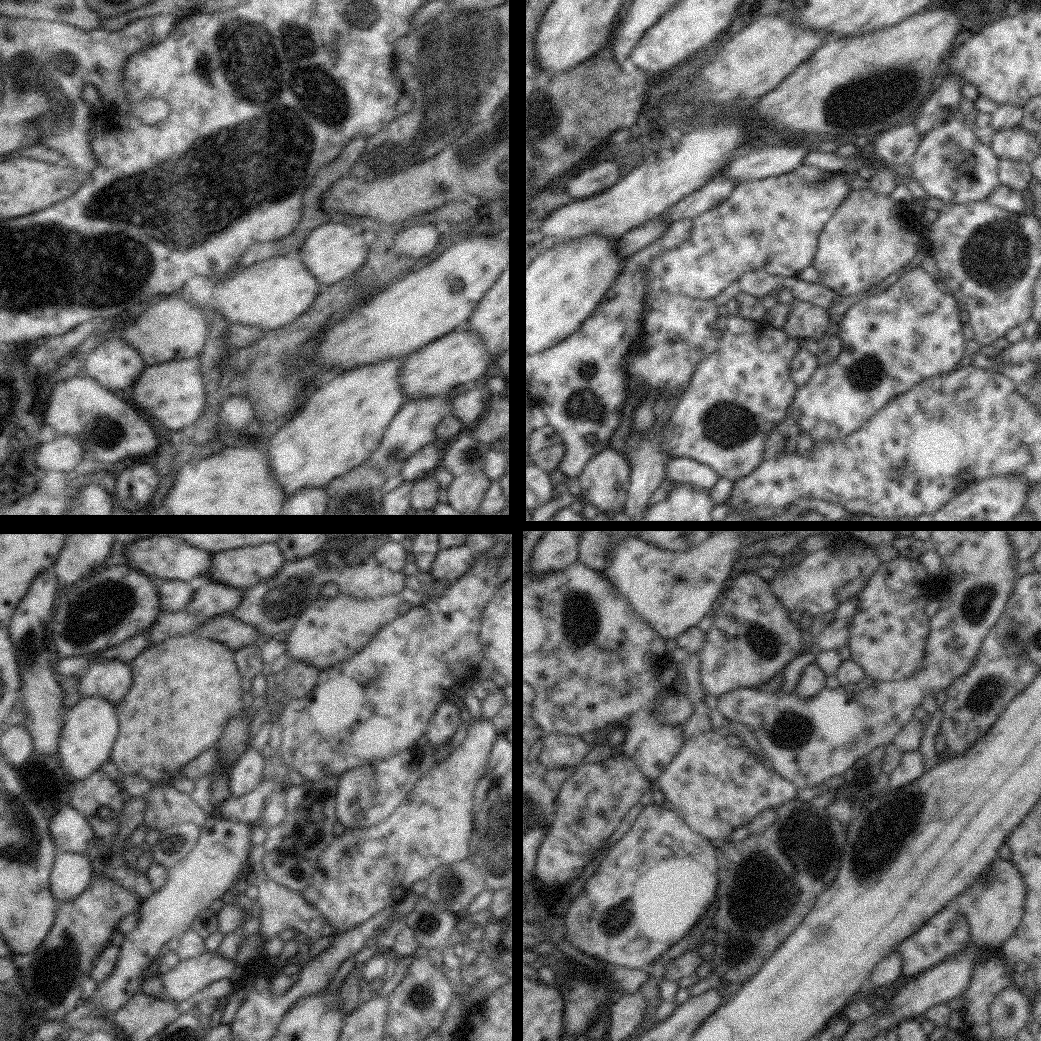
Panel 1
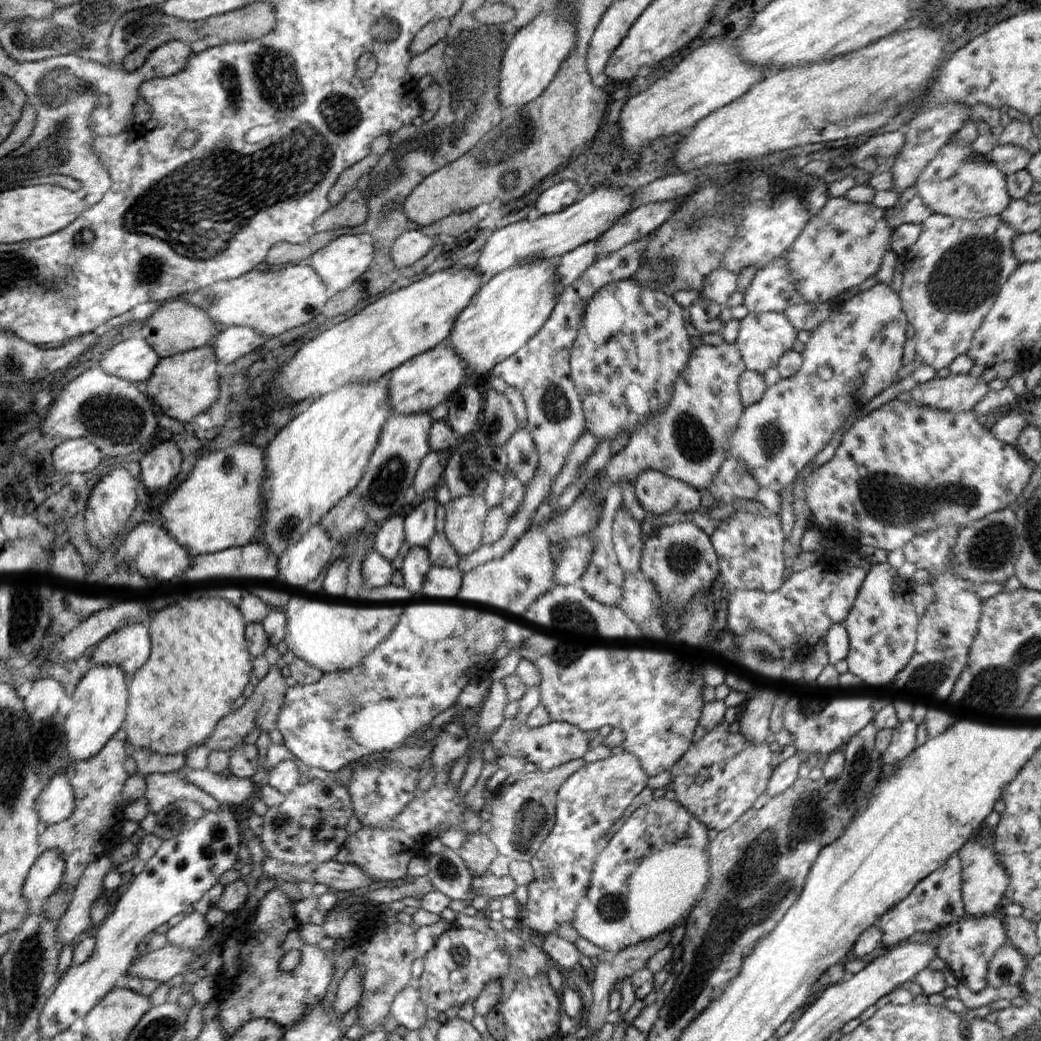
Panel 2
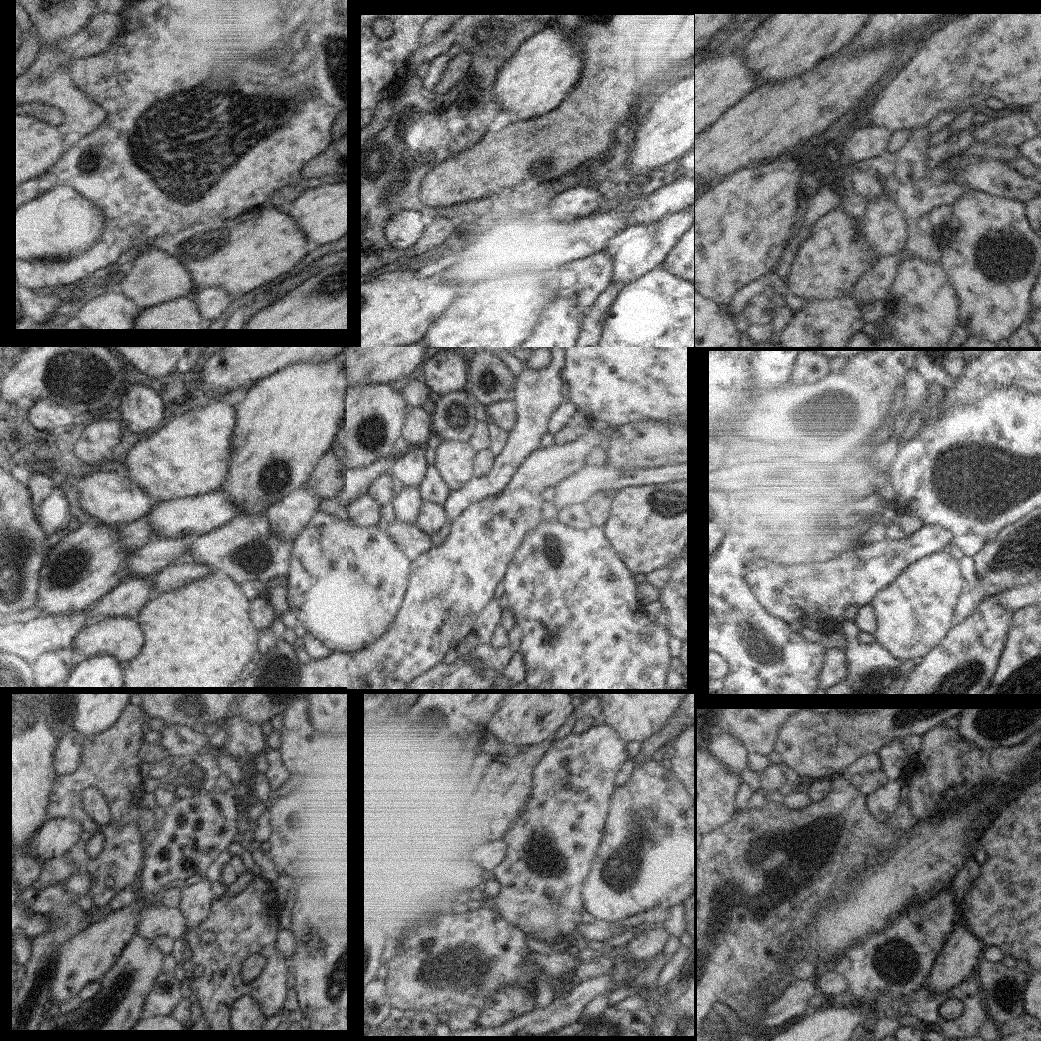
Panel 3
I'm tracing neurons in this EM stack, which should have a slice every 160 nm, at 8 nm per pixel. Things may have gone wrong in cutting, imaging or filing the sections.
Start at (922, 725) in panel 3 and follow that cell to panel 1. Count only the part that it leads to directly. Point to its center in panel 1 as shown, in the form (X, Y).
(810, 740)

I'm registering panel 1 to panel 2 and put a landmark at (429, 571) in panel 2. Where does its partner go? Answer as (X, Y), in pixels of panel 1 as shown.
(436, 553)

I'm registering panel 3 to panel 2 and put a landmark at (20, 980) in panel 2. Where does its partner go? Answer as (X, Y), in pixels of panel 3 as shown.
(46, 924)

